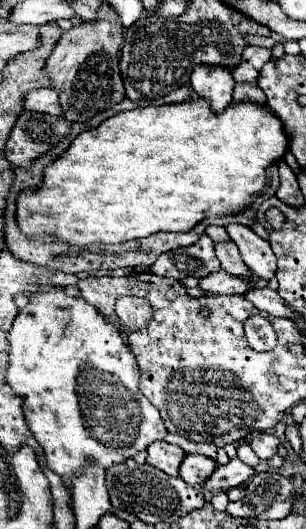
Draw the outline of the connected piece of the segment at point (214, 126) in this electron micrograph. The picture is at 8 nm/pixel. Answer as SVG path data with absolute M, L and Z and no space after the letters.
M204 98L186 100L180 104L166 104L166 106L158 106L158 108L126 110L126 112L120 112L120 114L104 120L98 128L84 130L78 138L74 138L68 152L64 152L58 160L54 160L44 170L42 186L38 190L28 190L28 192L20 194L16 218L20 222L20 230L24 230L26 234L52 234L64 242L72 242L72 244L80 244L80 246L94 244L94 242L120 244L120 242L136 240L136 238L150 236L156 232L188 232L198 222L202 222L206 218L228 216L228 214L236 214L236 212L246 210L254 202L254 198L264 190L264 186L268 182L268 176L266 176L268 166L282 160L288 146L290 146L290 142L288 142L288 136L284 132L284 124L280 122L280 118L276 114L272 114L272 110L268 110L266 106L260 106L254 102L232 102L220 114L212 112L210 102L206 102Z

